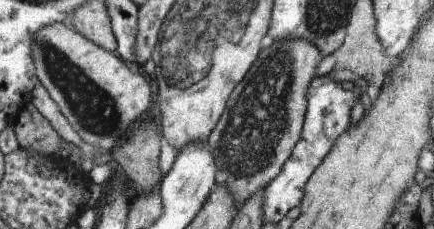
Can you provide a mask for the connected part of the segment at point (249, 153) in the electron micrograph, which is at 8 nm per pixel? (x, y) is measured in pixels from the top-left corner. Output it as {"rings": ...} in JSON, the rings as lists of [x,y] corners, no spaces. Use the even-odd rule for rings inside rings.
{"rings":[[[306,39],[267,41],[250,73],[242,79],[230,96],[226,111],[222,114],[220,123],[214,127],[209,143],[214,151],[214,159],[217,160],[217,185],[230,187],[234,199],[237,200],[237,206],[242,206],[281,174],[294,148],[301,141],[309,110],[310,87],[316,79],[316,69],[322,57],[324,53],[320,51],[320,47]]]}

